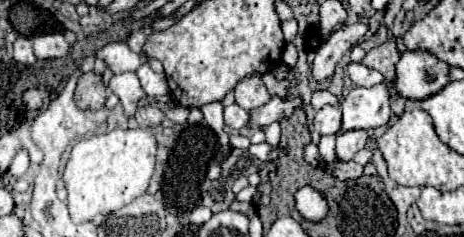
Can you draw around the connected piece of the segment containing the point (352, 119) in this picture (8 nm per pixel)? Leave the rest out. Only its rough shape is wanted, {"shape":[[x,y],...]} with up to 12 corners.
{"shape":[[352,89],[340,105],[340,133],[388,125],[390,89]]}

